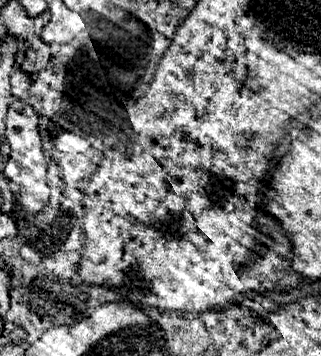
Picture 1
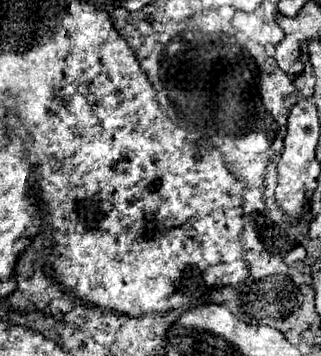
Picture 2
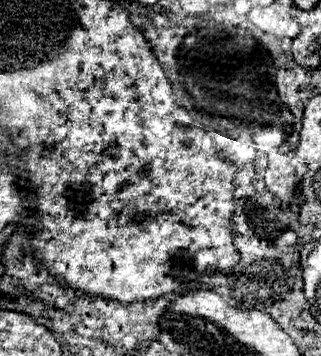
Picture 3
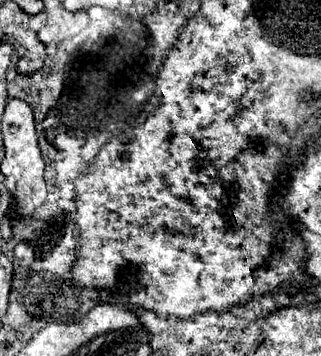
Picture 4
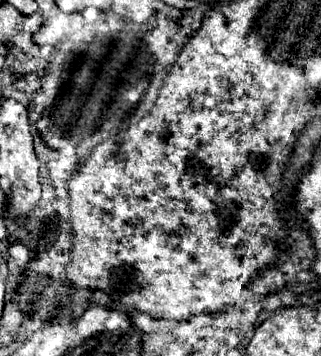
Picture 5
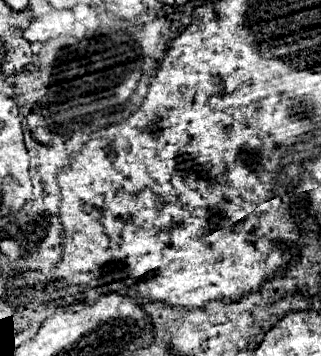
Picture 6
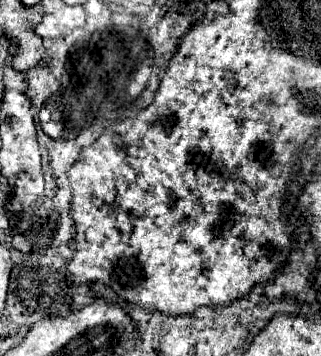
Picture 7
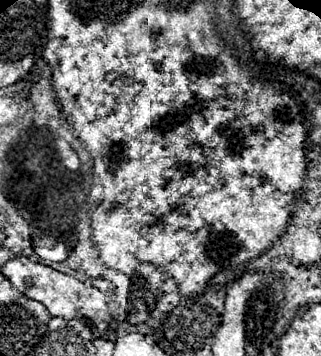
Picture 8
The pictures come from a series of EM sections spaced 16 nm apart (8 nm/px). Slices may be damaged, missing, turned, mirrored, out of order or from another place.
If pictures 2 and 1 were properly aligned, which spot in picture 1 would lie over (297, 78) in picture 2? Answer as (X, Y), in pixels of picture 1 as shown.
(28, 77)

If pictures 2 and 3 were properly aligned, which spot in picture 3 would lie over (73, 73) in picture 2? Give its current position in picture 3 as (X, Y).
(89, 66)

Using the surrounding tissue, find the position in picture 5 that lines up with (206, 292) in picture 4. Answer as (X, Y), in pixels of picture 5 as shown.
(201, 292)

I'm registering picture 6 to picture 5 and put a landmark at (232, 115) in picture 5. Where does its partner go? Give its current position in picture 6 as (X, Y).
(222, 111)

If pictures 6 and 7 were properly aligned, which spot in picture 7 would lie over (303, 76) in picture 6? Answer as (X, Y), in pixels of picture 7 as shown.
(315, 71)

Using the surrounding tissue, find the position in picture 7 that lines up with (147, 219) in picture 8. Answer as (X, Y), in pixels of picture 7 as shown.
(108, 197)

